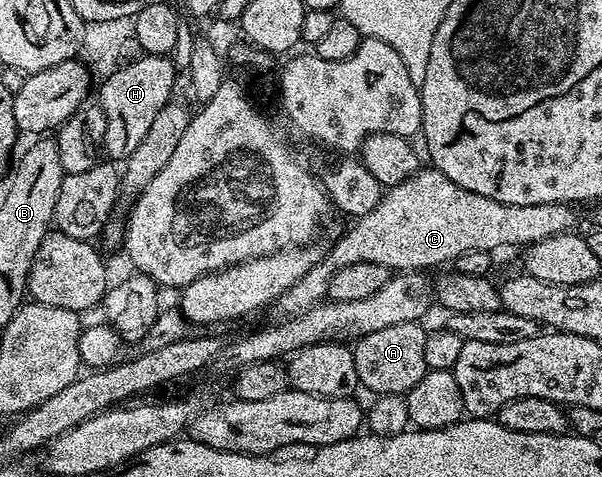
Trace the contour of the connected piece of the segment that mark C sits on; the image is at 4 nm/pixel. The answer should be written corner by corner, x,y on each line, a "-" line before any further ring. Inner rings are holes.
424,166
402,183
387,189
374,210
359,217
353,228
346,229
344,237
274,301
274,308
284,318
310,310
327,297
330,278
334,278
342,266
354,266
354,262
378,262
378,266
401,273
418,272
439,264
451,265
470,250
495,253
496,248
537,244
575,229
576,216
572,212
575,211
566,204
514,206
494,202
494,198
482,198
482,194
462,190
462,186
450,182
446,174

